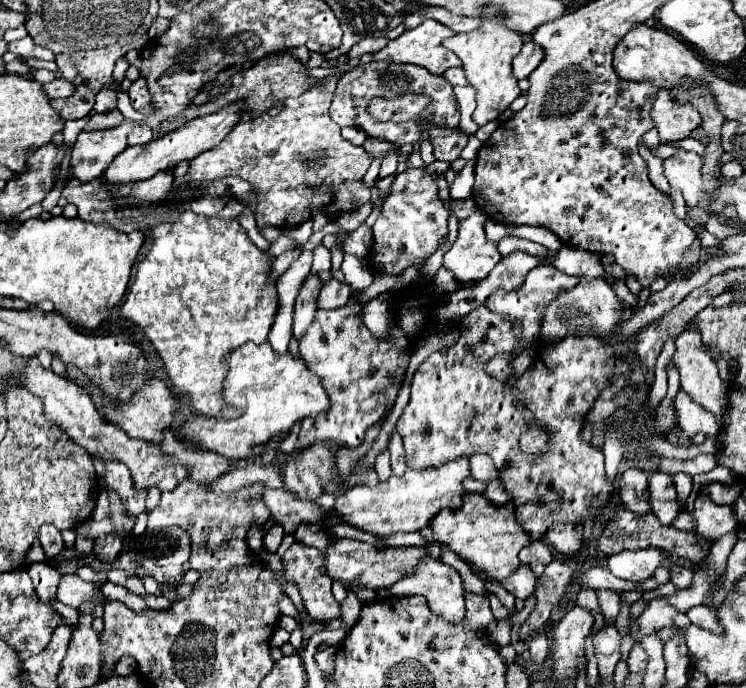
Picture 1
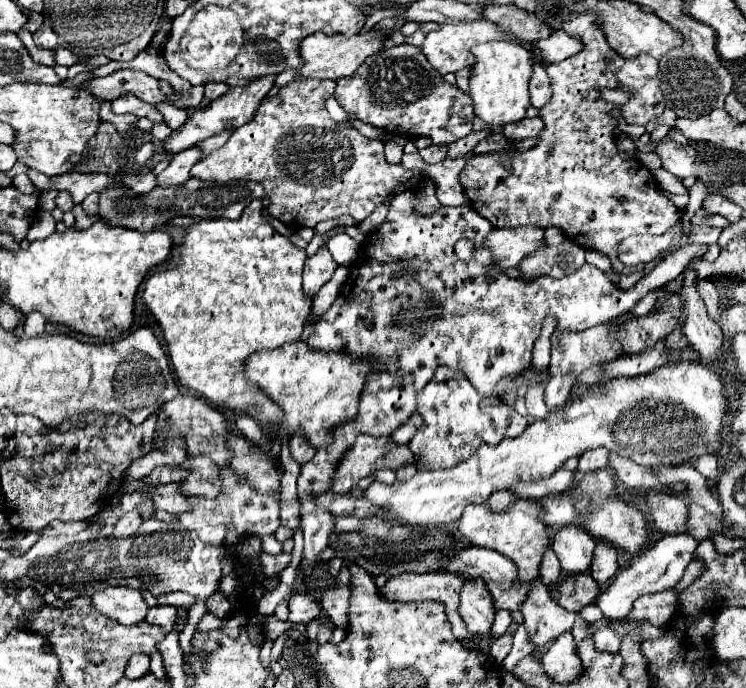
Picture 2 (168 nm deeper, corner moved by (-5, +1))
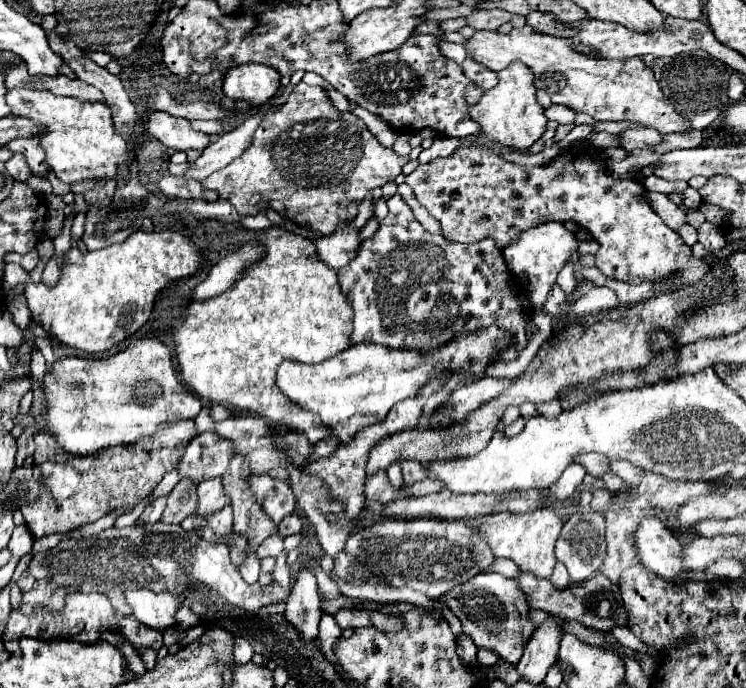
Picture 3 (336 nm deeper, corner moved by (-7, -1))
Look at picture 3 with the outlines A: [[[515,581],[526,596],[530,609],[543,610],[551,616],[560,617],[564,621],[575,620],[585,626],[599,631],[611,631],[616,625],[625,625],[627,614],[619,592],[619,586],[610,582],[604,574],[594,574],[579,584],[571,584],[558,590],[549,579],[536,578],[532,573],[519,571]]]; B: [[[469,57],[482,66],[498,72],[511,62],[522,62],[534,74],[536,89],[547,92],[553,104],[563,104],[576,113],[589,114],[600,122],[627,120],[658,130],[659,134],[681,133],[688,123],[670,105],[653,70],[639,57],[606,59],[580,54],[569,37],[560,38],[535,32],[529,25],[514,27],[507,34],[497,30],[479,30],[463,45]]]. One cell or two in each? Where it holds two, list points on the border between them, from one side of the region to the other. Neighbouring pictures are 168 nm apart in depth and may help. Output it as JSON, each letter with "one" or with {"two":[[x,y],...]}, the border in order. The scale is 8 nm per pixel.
{"A":"one","B":"one"}

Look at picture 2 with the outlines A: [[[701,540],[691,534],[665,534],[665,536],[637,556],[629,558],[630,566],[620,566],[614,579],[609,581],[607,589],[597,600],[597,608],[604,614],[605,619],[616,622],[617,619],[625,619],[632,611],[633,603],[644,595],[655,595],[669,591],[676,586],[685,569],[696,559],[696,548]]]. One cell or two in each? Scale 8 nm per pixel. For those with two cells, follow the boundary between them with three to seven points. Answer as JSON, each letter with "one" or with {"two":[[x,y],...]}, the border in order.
{"A":"one"}

